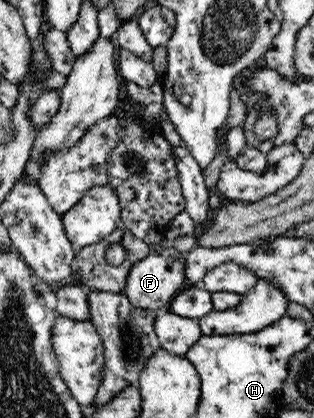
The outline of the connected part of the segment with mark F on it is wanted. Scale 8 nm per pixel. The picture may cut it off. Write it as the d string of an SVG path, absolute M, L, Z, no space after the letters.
M175 248L164 249L158 254L150 253L131 266L123 293L133 307L156 311L160 305L169 305L174 296L180 292L179 289L183 287L185 280L184 253Z

